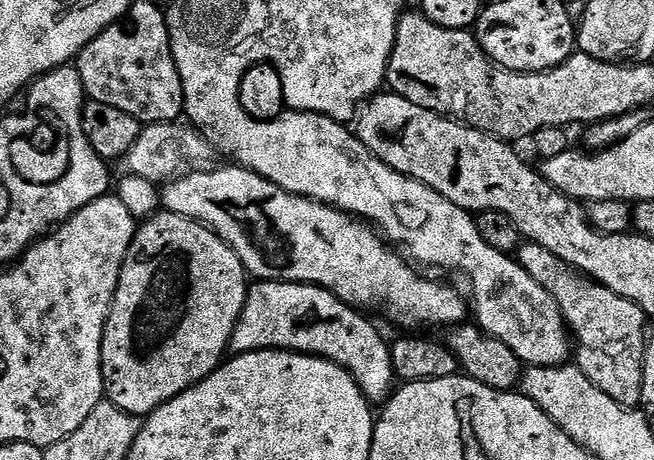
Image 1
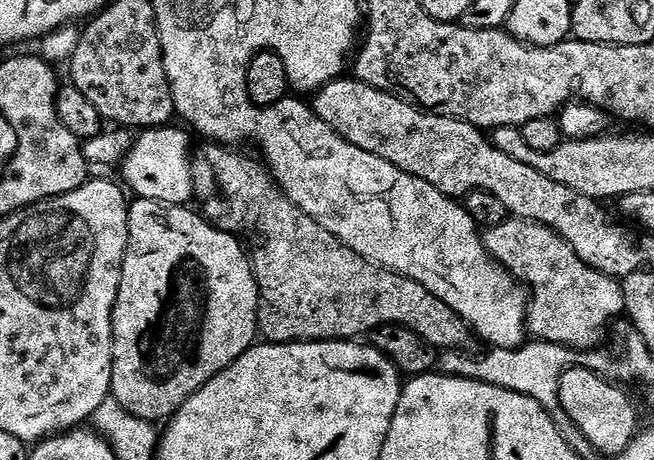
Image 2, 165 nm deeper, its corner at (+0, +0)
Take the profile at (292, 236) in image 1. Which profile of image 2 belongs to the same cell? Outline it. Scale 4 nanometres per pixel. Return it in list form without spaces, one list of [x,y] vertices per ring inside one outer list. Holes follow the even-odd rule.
[[[176,127],[150,128],[141,131],[133,139],[132,148],[122,163],[125,180],[123,183],[129,189],[132,187],[136,191],[135,195],[141,200],[184,206],[189,203],[188,199],[193,199],[193,157],[190,155],[190,148],[188,152],[189,133],[183,127],[180,127],[181,129]]]

